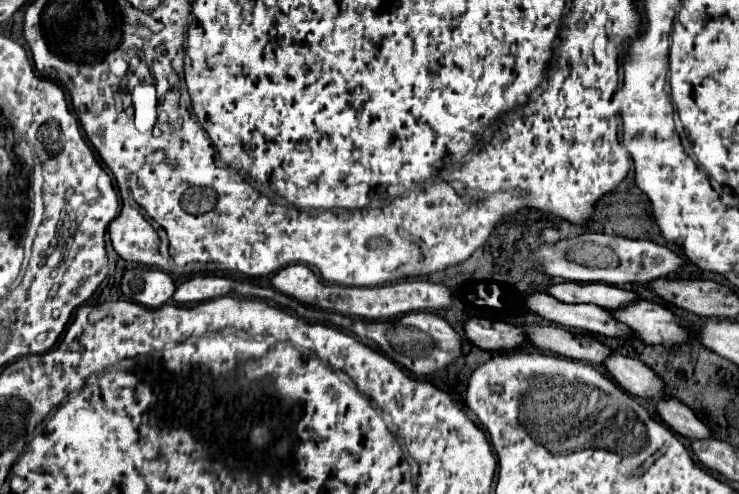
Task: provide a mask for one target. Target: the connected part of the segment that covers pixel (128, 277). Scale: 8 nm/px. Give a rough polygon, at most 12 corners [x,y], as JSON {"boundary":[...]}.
{"boundary":[[131,268],[121,290],[157,308],[175,292],[163,270]]}

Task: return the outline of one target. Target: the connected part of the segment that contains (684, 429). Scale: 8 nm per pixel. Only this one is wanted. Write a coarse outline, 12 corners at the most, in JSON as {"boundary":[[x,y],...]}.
{"boundary":[[679,400],[657,402],[659,416],[685,438],[713,436]]}

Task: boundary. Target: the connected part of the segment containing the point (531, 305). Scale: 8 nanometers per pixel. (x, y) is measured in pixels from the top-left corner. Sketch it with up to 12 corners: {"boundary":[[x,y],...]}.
{"boundary":[[525,296],[531,312],[565,328],[609,338],[633,336],[595,304]]}

